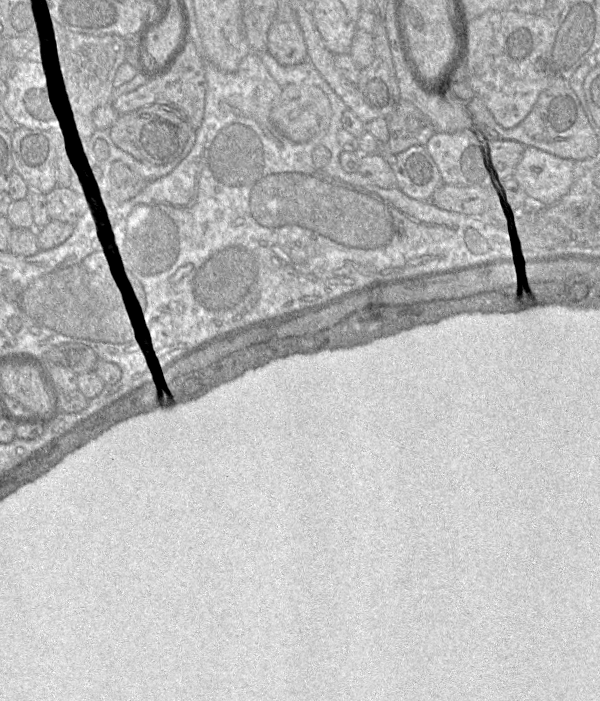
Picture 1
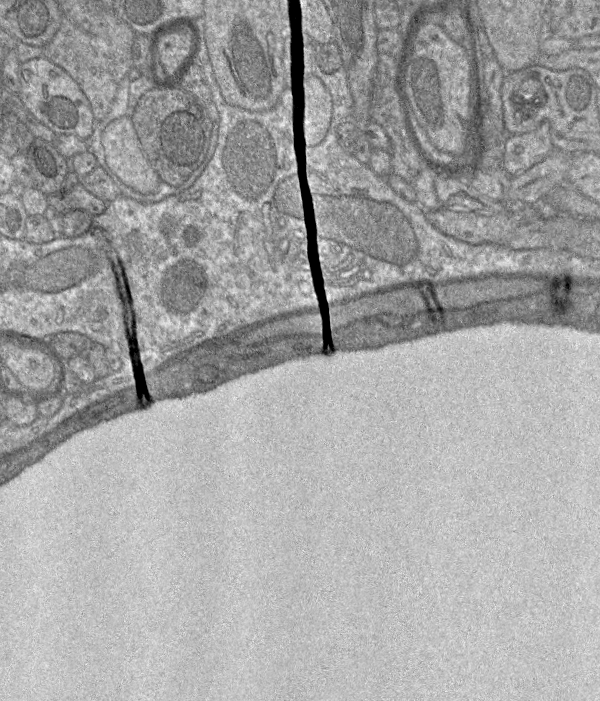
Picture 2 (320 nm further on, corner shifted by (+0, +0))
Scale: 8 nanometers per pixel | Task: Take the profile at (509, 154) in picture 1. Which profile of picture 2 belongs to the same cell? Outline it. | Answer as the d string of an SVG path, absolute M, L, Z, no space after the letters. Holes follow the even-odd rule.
M544 121L538 128L521 134L511 134L503 156L503 169L517 175L541 162L554 150L550 135L550 124Z

